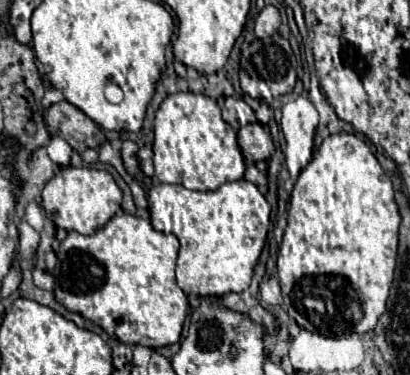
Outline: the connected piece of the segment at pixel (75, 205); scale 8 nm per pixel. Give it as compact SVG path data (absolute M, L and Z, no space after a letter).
M67 167L61 169L43 189L41 193L45 215L65 231L77 231L81 235L93 235L99 231L113 215L121 209L121 189L113 181L113 177L103 169L93 167Z

